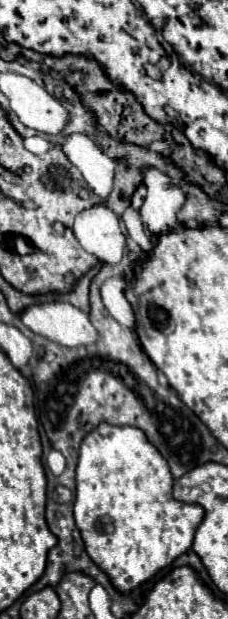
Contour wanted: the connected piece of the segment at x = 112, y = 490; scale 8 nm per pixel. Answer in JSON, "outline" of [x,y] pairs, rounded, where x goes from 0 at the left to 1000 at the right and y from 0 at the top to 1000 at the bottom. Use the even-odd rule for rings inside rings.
{"outline":[[[439,683],[439,690],[421,690],[421,696],[386,700],[351,719],[342,729],[342,751],[333,751],[333,800],[325,800],[325,842],[333,851],[360,864],[368,884],[386,900],[474,929],[482,942],[500,952],[518,952],[544,961],[570,961],[579,952],[596,952],[605,945],[623,945],[632,939],[667,935],[702,919],[737,916],[746,910],[763,910],[772,900],[789,900],[798,893],[816,893],[842,884],[842,871],[851,871],[851,858],[877,848],[886,835],[895,835],[895,822],[877,816],[816,816],[789,809],[754,806],[754,764],[737,748],[719,748],[719,738],[702,735],[702,729],[684,729],[684,722],[667,722],[667,716],[649,716],[649,709],[632,709],[632,700],[596,690],[491,690],[474,683]]]}

